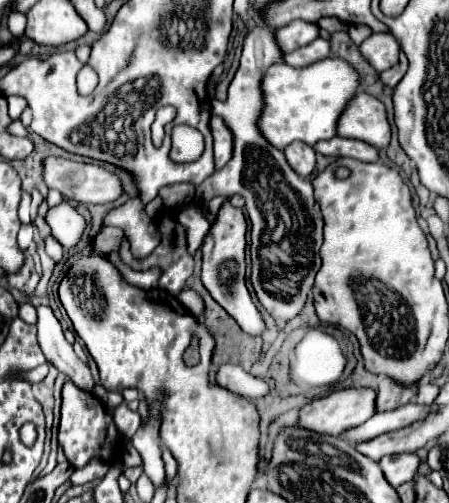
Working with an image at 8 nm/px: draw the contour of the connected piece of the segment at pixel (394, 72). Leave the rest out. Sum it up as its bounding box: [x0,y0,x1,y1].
[381,52,407,88]

